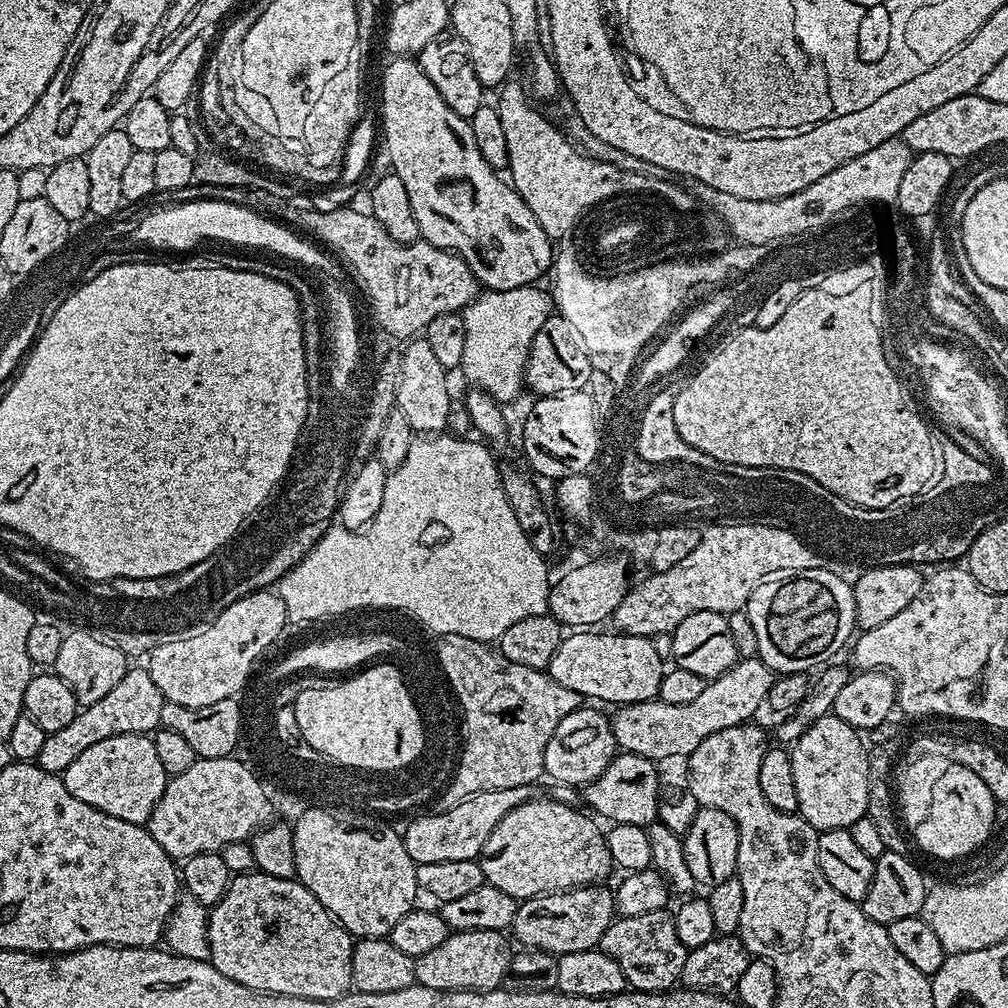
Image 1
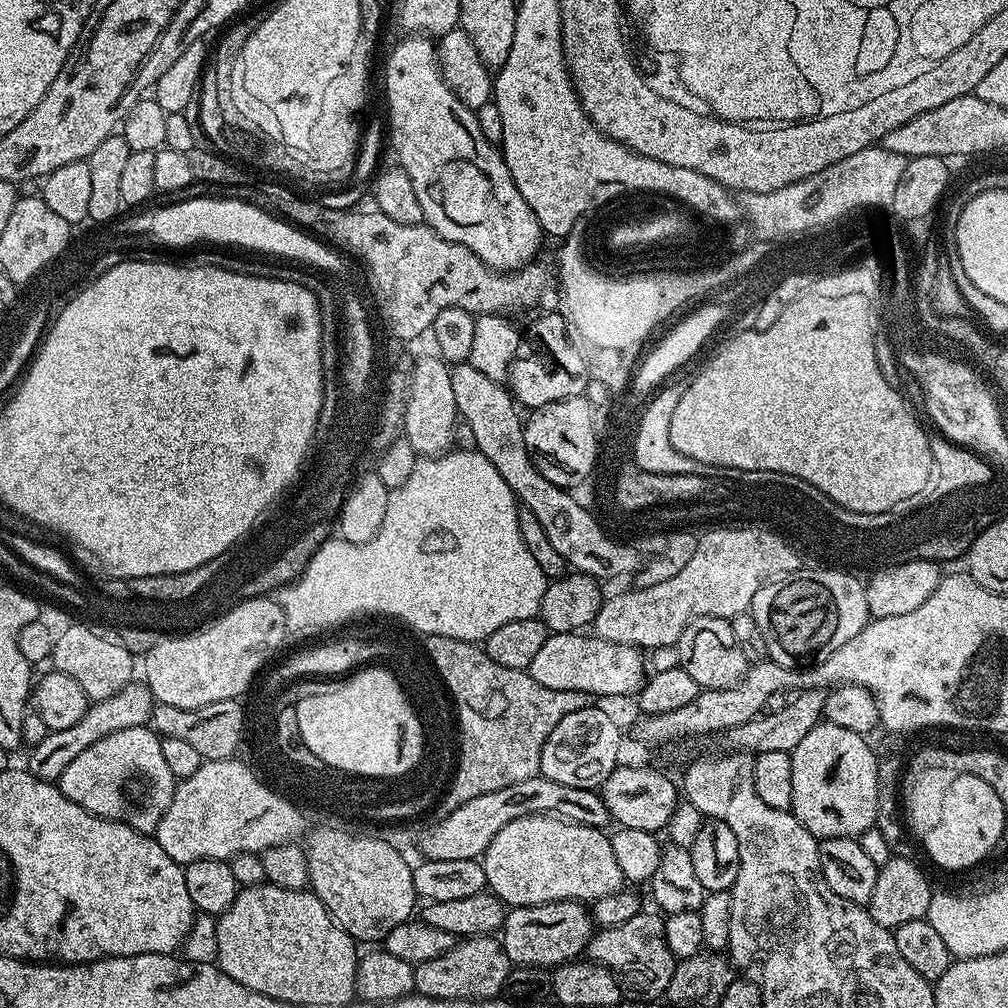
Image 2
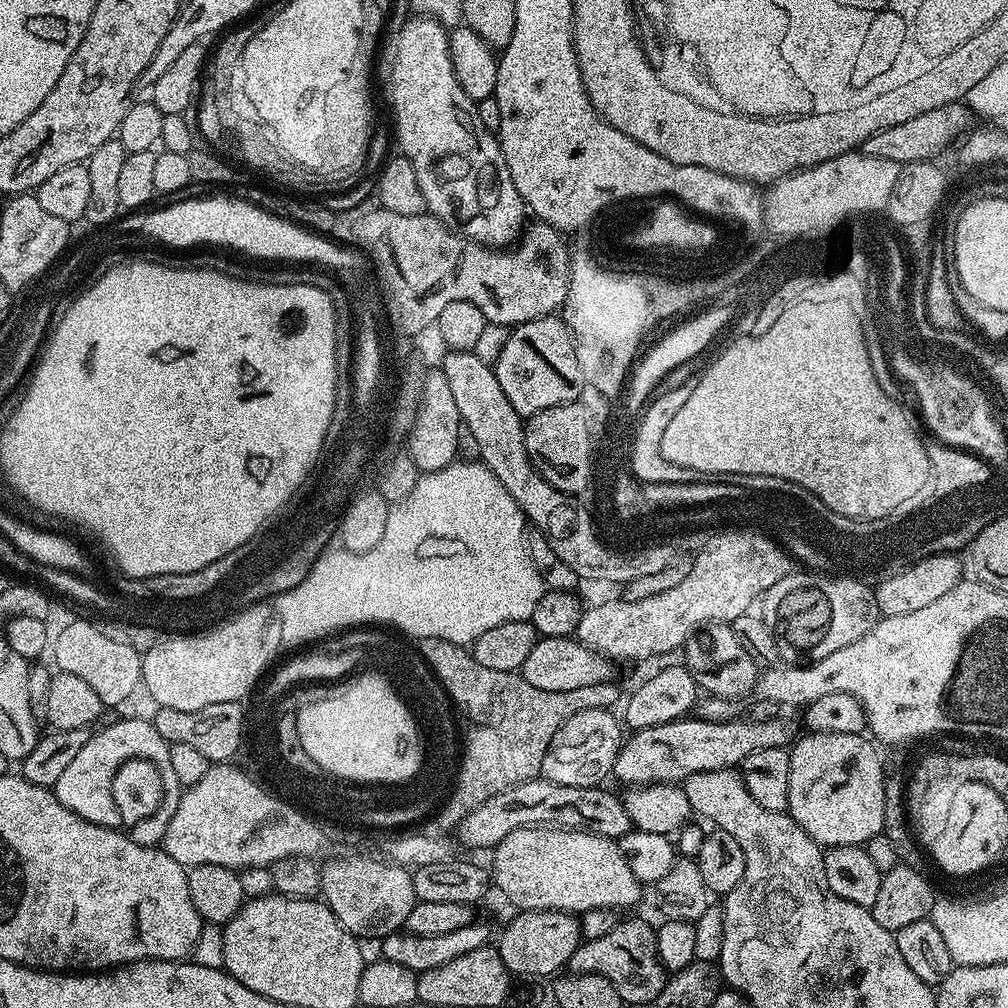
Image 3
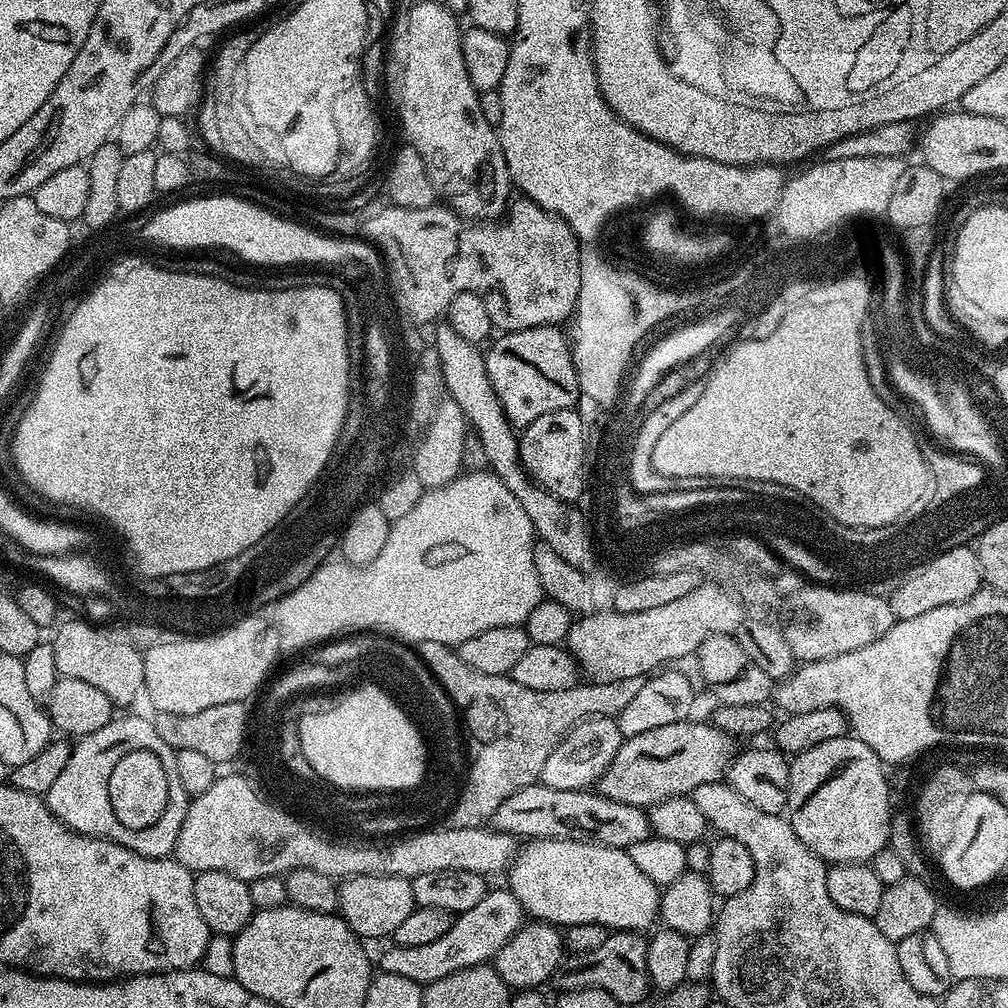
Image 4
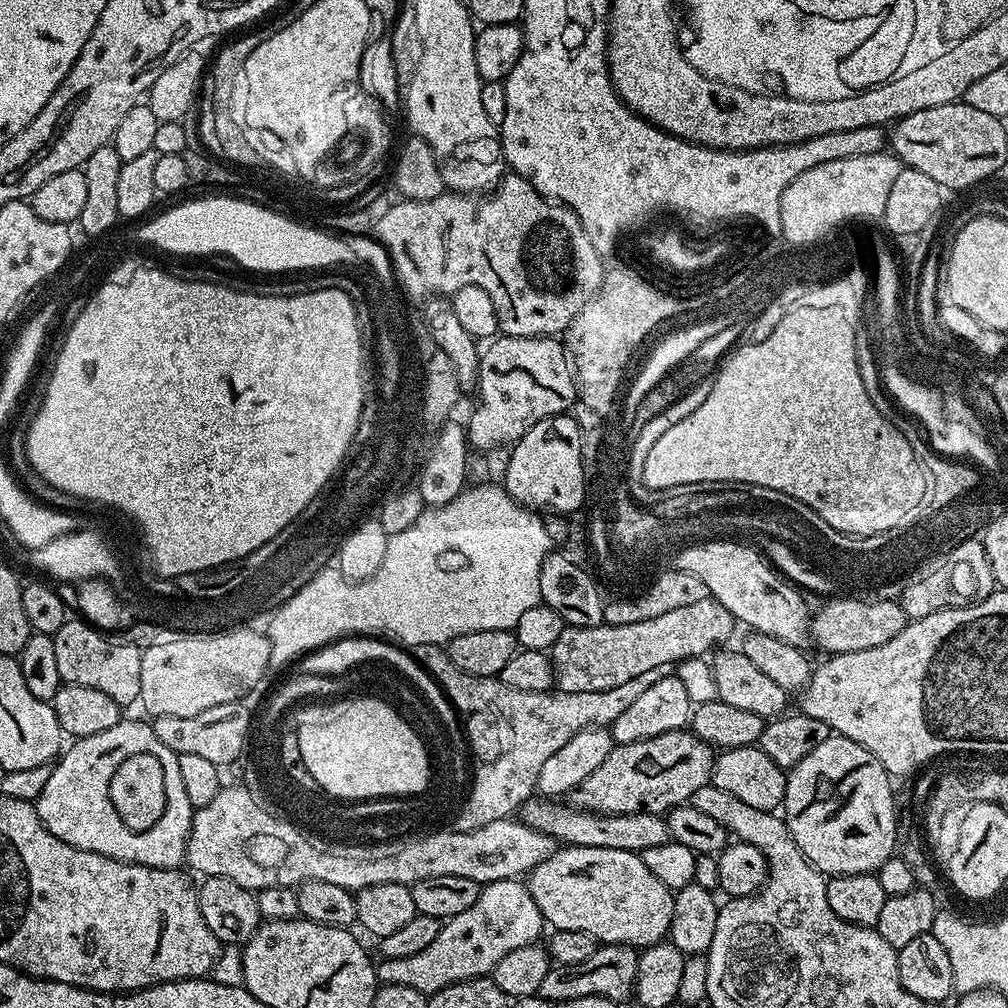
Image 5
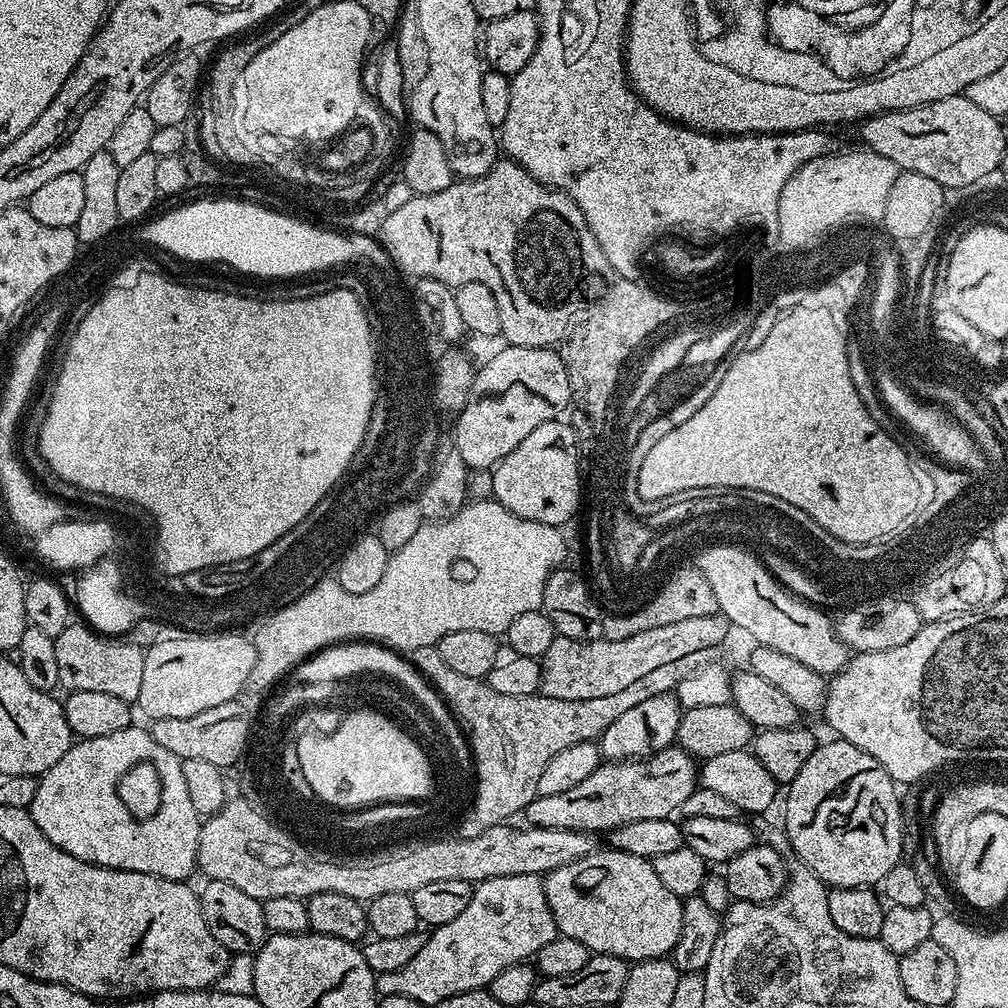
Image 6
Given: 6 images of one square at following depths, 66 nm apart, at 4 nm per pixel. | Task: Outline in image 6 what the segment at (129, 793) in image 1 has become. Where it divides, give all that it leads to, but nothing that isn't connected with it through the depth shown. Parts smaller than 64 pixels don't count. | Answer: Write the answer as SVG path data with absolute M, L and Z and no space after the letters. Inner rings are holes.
M147 727L123 728L114 730L114 734L102 734L102 738L89 740L77 739L50 770L36 781L34 802L31 814L38 830L58 846L58 850L66 850L66 854L74 854L87 864L97 864L103 868L114 870L130 870L138 874L154 874L171 880L189 879L188 875L197 871L196 855L200 841L202 817L194 810L190 802L190 793L186 790L186 781L182 778L180 757L170 754L163 746L154 742L151 731ZM140 780L157 780L160 783L160 797L152 800L156 792L148 784L140 784ZM120 788L136 788L140 800L132 796L127 800Z

